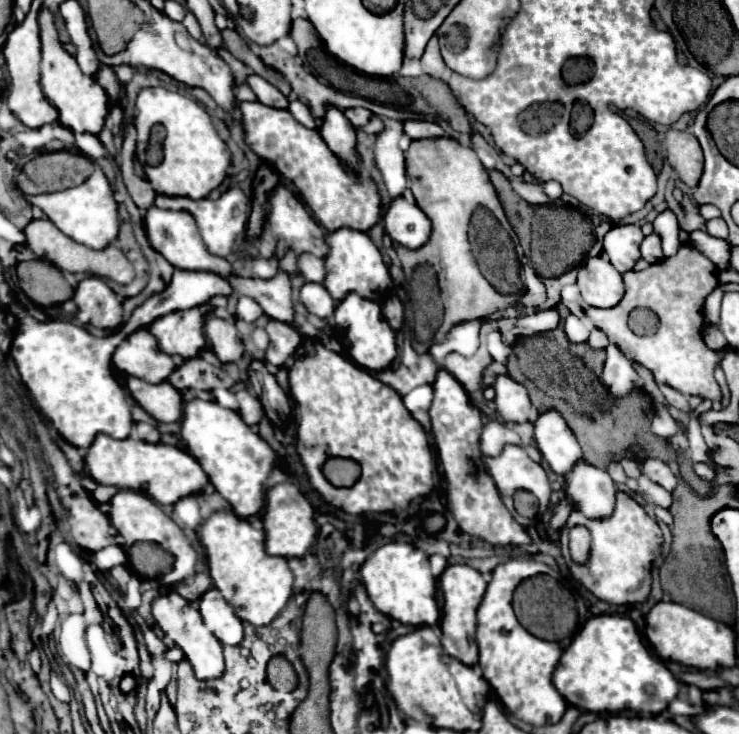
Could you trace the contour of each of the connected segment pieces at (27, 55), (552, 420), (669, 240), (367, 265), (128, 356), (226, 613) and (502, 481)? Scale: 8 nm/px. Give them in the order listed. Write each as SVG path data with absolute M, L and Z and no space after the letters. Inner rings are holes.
M29 9L25 21L21 25L17 25L9 37L7 37L7 43L3 47L3 55L5 55L5 61L7 61L7 71L9 71L9 89L5 93L5 101L11 109L11 113L27 127L31 129L37 129L41 125L47 125L47 123L53 123L57 121L59 113L55 111L55 107L45 99L43 91L41 91L41 85L39 85L39 61L41 61L41 43L39 43L39 23L37 23L37 9Z
M557 411L541 413L533 425L541 455L559 477L565 477L583 459L573 431Z
M665 209L663 213L657 215L657 219L653 221L655 225L655 233L661 235L663 241L663 255L671 257L675 255L675 251L681 247L679 243L679 225L677 225L677 215L671 209Z
M343 227L343 229L331 231L327 235L327 241L329 241L329 255L325 257L327 277L325 277L323 285L331 293L331 297L335 301L341 301L343 295L355 291L357 295L363 295L365 299L383 301L383 299L379 299L379 295L383 295L387 289L391 289L393 281L391 281L387 265L383 263L381 253L373 245L371 237L367 233L363 233L363 231Z
M147 329L131 333L113 353L113 363L119 371L147 383L161 383L175 369L173 359L159 349L157 339Z
M209 589L201 597L201 617L209 631L225 645L239 645L243 641L243 625L235 611L227 605L217 589Z
M507 445L499 457L485 457L485 467L495 479L495 485L501 493L503 503L509 511L513 507L513 493L515 491L529 491L539 499L541 513L547 511L551 501L551 483L545 475L545 469L529 459L523 447Z

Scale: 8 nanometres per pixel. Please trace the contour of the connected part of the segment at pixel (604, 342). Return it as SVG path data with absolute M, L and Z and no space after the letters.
M595 329L595 331L591 333L591 337L589 337L587 343L589 343L593 349L605 349L605 347L609 345L609 339L607 339L607 335L605 335L603 331Z

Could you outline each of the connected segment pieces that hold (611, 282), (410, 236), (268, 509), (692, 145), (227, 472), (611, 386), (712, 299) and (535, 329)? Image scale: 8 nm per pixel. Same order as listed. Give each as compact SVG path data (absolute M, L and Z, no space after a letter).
M589 257L579 267L577 285L591 307L615 307L625 293L621 273L605 257Z
M397 197L389 203L383 223L389 237L409 249L421 247L431 237L431 219L417 203L411 203L405 197Z
M279 483L267 491L263 525L265 525L265 551L269 555L279 555L285 559L303 557L313 545L317 535L317 527L313 523L313 507L293 483Z
M671 129L663 135L663 145L669 157L669 163L677 171L679 179L685 185L695 187L703 173L703 151L695 135L687 131Z
M191 399L183 407L181 437L189 453L199 461L215 491L229 501L235 515L251 517L263 507L263 483L275 461L273 449L239 419L237 411L225 409L215 401Z
M613 343L607 347L603 383L613 397L623 397L623 395L627 395L627 391L633 391L635 387L643 385L641 377L635 373L635 369L631 365L631 361Z
M715 287L709 293L709 297L705 299L705 317L709 319L711 325L719 325L719 305L721 305L721 297L723 297L721 287Z
M547 309L547 311L539 311L537 315L533 317L521 317L517 321L517 327L515 327L515 333L521 333L521 335L543 335L547 331L553 331L561 321L561 315L557 309Z

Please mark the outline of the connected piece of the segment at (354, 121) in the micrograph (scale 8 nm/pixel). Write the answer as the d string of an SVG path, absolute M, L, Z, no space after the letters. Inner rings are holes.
M362 107L350 108L347 109L347 111L343 111L343 113L345 113L345 117L351 121L351 125L353 125L355 129L361 129L361 127L367 125L369 119L373 117L371 111L367 111L367 109Z

